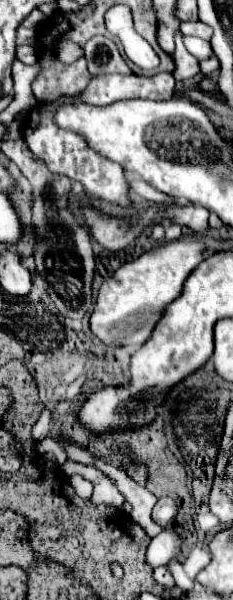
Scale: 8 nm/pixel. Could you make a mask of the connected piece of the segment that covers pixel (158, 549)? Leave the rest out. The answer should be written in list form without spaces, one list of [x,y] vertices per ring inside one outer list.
[[[164,528],[160,534],[156,534],[148,546],[148,552],[146,552],[146,562],[156,568],[156,566],[162,566],[162,564],[168,564],[172,560],[178,558],[182,550],[182,538],[170,530],[170,528]]]

